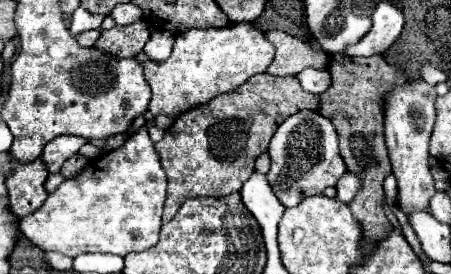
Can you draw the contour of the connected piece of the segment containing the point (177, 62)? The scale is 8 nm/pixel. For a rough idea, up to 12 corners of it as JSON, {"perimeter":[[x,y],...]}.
{"perimeter":[[250,22],[176,36],[136,60],[150,112],[178,118],[266,72],[274,44]]}

